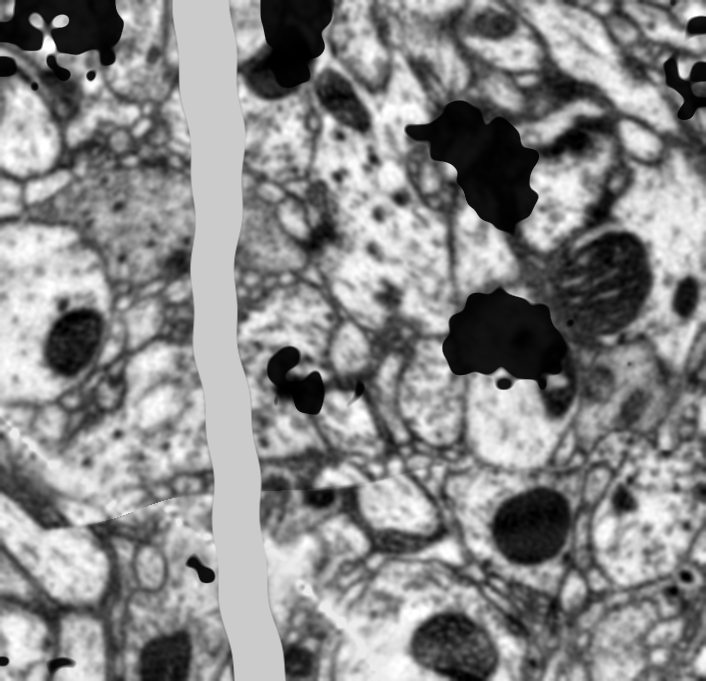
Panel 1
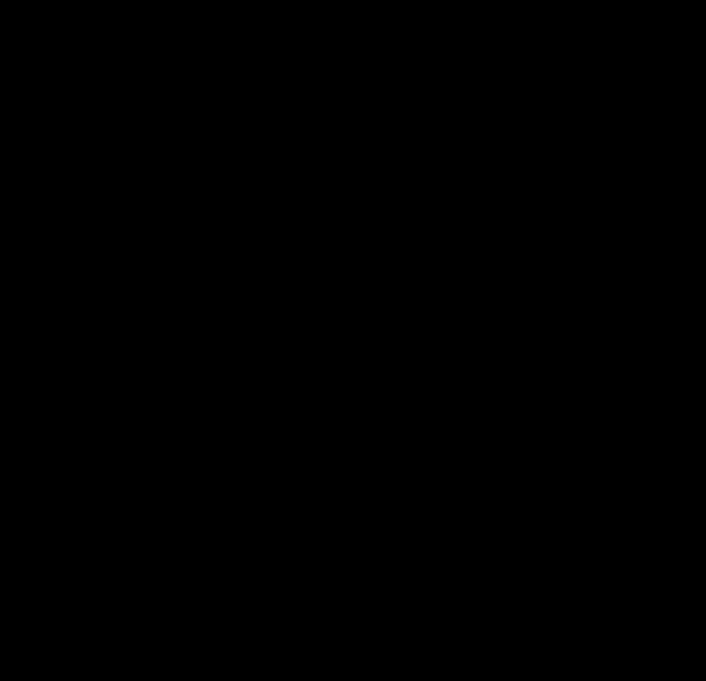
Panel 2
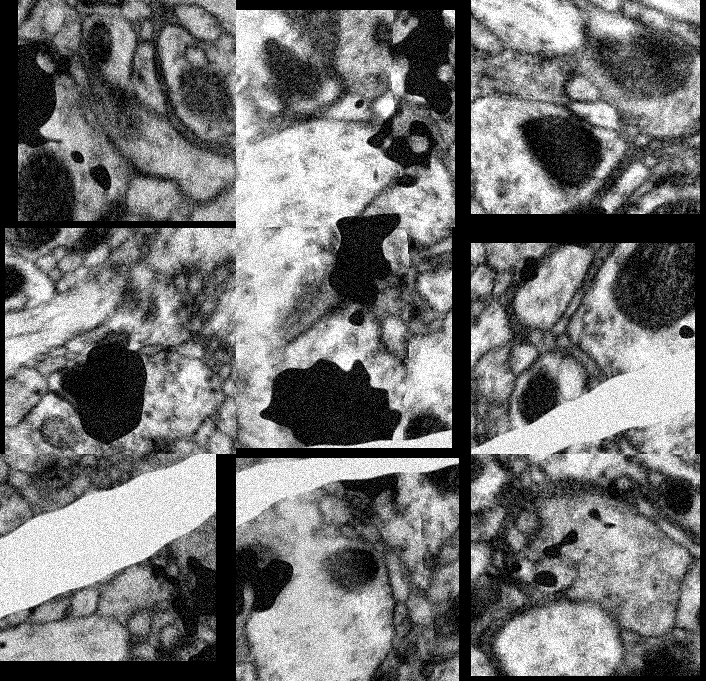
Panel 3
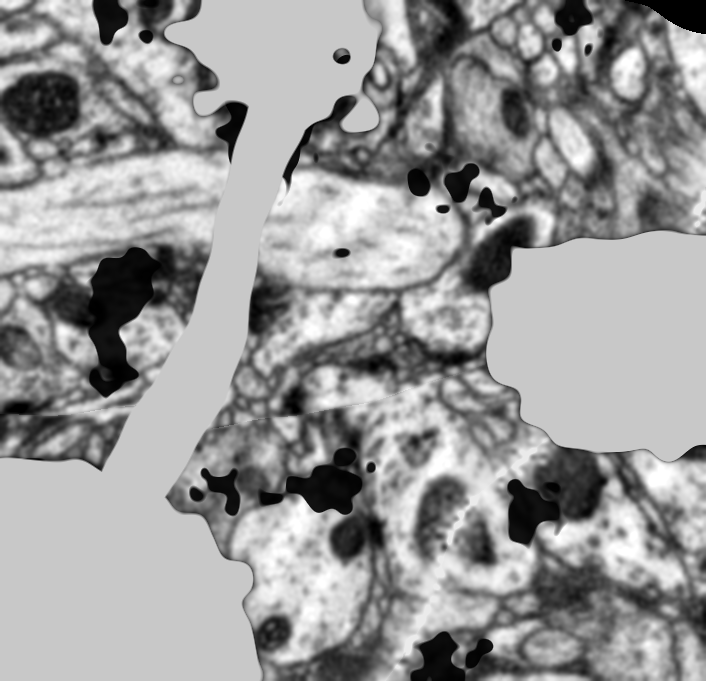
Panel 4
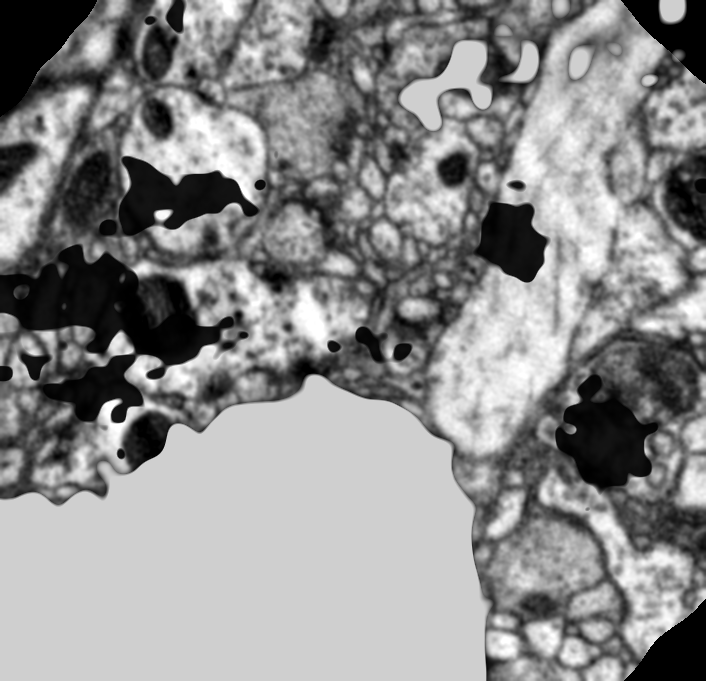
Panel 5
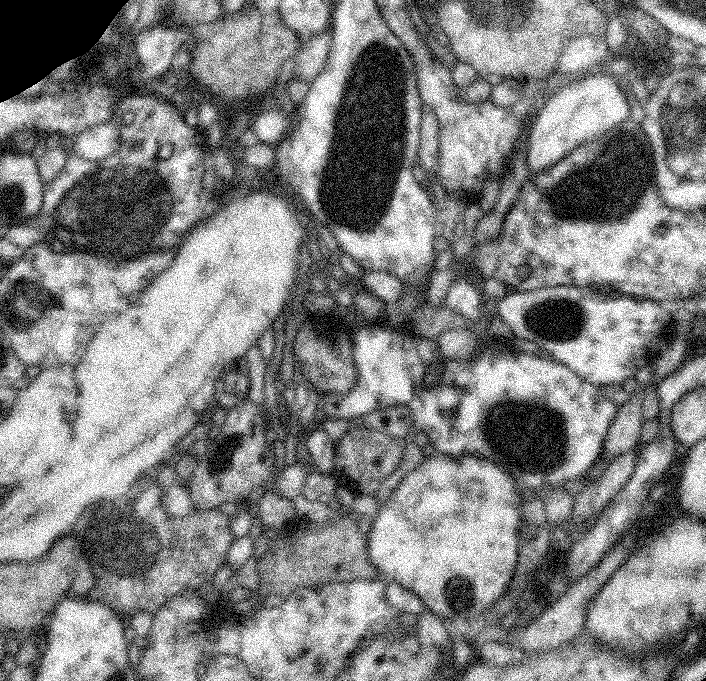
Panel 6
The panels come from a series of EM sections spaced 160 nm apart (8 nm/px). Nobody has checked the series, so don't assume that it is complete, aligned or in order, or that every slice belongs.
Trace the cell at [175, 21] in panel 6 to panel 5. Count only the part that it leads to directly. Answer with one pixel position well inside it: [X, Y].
[604, 599]

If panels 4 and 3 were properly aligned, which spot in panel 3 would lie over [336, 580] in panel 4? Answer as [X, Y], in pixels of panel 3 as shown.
[366, 600]

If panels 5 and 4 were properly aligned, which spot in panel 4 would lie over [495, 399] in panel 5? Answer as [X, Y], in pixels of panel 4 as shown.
[374, 230]

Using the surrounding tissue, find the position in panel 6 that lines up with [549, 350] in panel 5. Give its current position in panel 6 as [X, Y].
[192, 258]

